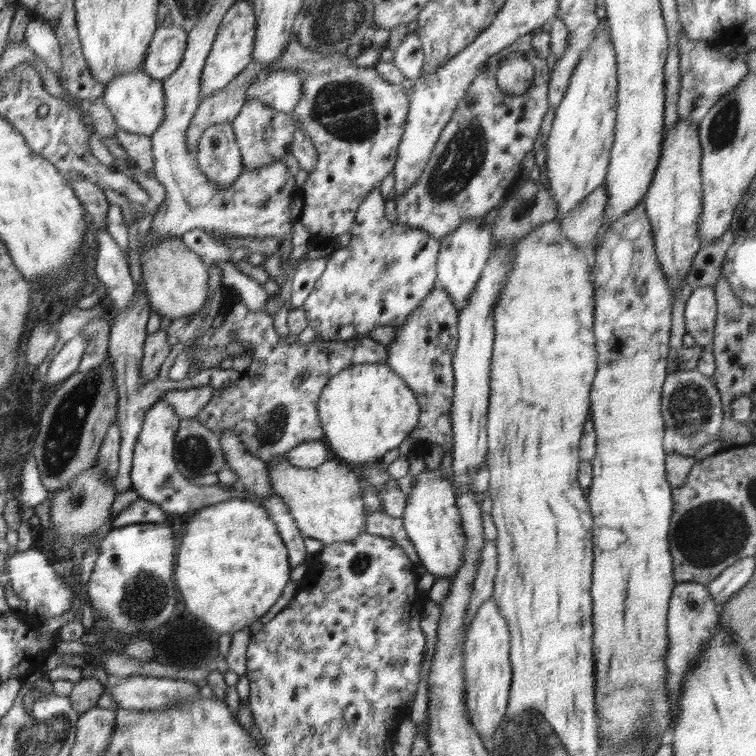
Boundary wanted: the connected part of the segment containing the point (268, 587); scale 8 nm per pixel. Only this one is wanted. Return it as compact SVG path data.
M230 499L221 503L214 503L212 506L201 509L186 528L186 533L180 543L180 549L178 549L178 556L175 558L175 563L174 582L176 582L175 586L178 586L178 590L180 590L182 598L184 598L186 608L188 608L194 616L202 618L202 620L210 626L210 630L216 632L217 635L237 633L239 630L246 628L248 625L251 625L264 616L264 614L276 604L276 600L280 598L282 588L286 586L286 582L290 579L289 576L291 573L290 566L288 566L288 556L286 556L286 546L284 546L284 541L282 540L280 533L278 533L275 520L269 516L269 513L258 501L250 499Z

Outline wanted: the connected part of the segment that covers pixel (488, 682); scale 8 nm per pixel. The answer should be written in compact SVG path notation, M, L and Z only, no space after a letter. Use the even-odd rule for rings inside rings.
M491 595L480 605L467 630L464 644L464 703L466 713L470 717L472 727L480 737L487 739L503 722L504 713L512 684L512 665L510 665L510 629L502 611L496 605L496 599Z

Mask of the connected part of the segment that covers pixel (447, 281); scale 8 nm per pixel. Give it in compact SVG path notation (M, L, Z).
M484 218L464 220L454 232L450 232L448 236L440 239L435 284L446 290L446 294L450 296L450 300L458 312L468 304L468 298L474 292L474 286L480 280L482 270L492 252L492 228L491 225L484 223Z

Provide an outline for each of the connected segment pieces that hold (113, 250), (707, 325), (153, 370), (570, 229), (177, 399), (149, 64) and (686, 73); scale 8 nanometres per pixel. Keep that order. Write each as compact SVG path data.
M97 230L98 258L96 276L105 286L107 301L113 310L124 310L134 300L136 282L132 279L129 264L122 250L107 230Z
M713 285L698 286L688 297L684 312L686 332L697 345L711 345L717 316L717 300Z
M172 320L162 323L157 332L147 335L143 346L143 359L140 364L140 373L144 375L144 382L155 382L162 363L168 356L171 346L166 339L166 327Z
M604 185L599 186L578 208L574 208L566 218L560 218L560 229L568 239L574 241L590 257L595 253L595 239L598 237L604 214L606 214L608 193Z
M199 386L194 389L170 390L162 394L160 399L168 401L174 407L176 415L182 419L197 418L198 413L210 402L216 390L210 386Z
M174 23L158 25L141 69L152 78L165 81L180 66L187 45L186 30Z
M684 30L679 31L679 69L680 69L680 92L678 94L677 112L682 121L692 124L700 124L706 114L719 102L722 95L726 95L734 89L746 73L749 66L746 56L730 57L722 54L720 48L710 47L691 40Z

